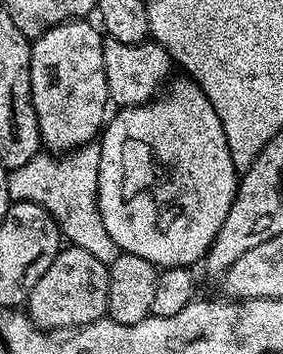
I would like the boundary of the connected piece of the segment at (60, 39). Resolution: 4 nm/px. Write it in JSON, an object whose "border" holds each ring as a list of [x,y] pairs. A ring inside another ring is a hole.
{"border":[[[85,19],[66,21],[32,42],[32,105],[35,107],[36,118],[39,121],[42,144],[55,153],[72,152],[92,142],[103,123],[105,107],[109,105],[102,55],[105,39],[102,32],[91,24],[93,23]]]}

